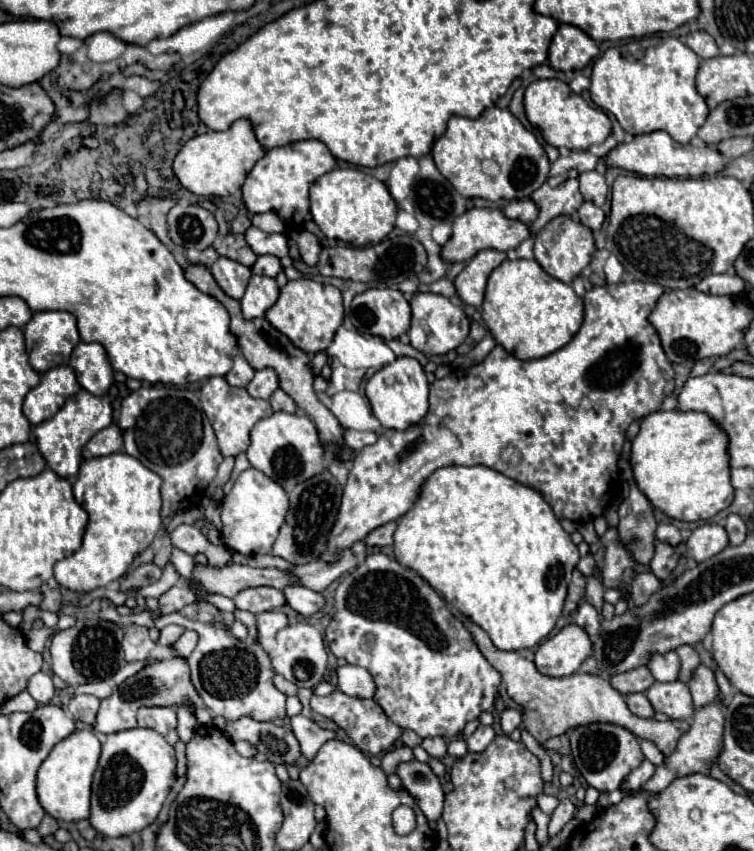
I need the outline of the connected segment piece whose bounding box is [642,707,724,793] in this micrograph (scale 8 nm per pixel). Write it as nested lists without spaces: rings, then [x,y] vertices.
[[[702,707],[700,711],[696,711],[694,717],[692,717],[692,725],[690,725],[688,733],[684,733],[680,737],[676,751],[672,755],[668,755],[662,765],[656,767],[654,777],[642,789],[644,791],[660,793],[660,791],[664,791],[678,777],[694,775],[694,773],[710,775],[710,769],[712,769],[714,761],[722,753],[722,733],[724,733],[724,715],[722,715],[720,707]]]

